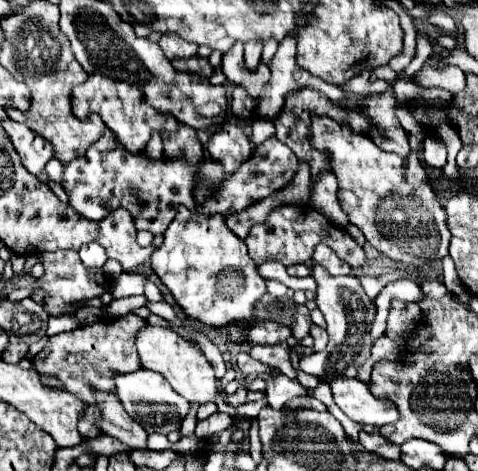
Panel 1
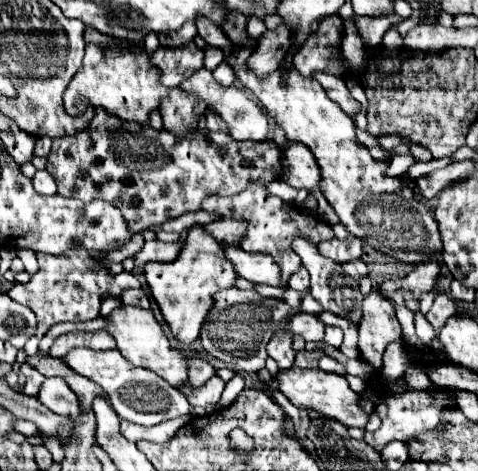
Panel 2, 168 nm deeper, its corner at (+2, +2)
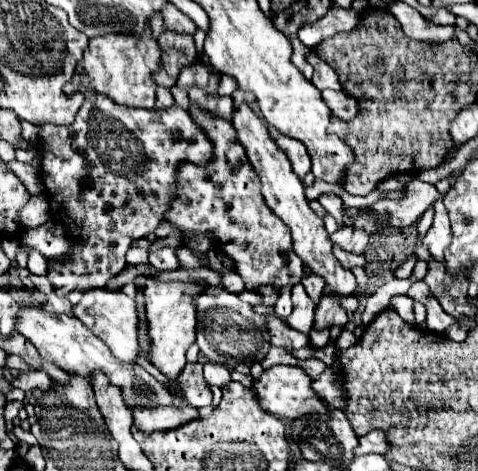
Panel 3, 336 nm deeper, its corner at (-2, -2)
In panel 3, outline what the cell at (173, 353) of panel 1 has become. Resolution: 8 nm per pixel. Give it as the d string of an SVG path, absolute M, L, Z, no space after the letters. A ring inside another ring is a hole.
M98 289L98 291L86 291L82 301L74 305L74 315L82 319L82 323L98 335L108 349L112 351L114 357L122 359L124 363L136 363L140 355L138 347L138 315L136 315L136 303L126 297L122 291L108 291L108 289Z

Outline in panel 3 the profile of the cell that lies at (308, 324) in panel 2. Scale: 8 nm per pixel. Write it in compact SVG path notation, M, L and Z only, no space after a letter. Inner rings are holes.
M326 297L318 303L316 313L314 313L314 329L316 331L324 331L324 329L332 329L332 327L344 327L346 323L348 323L346 311L332 297Z

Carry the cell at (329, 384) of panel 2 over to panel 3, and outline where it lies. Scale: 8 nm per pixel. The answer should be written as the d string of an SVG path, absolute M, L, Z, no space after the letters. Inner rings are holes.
M274 365L262 373L262 377L254 385L254 391L260 399L262 409L282 419L300 419L306 415L332 415L328 403L312 389L312 377L302 367Z

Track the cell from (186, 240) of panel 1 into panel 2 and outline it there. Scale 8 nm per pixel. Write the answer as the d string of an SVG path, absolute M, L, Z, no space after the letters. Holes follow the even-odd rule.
M194 225L188 233L186 247L174 263L146 263L144 277L150 285L152 299L158 303L164 321L170 325L174 339L182 343L192 343L198 339L198 331L206 319L206 311L210 309L212 295L220 289L232 287L236 281L236 273L230 261L224 257L224 249L220 243L210 237L200 225Z

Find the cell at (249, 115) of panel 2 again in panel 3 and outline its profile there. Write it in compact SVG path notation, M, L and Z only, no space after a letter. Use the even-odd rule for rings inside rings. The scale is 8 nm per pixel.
M242 103L240 109L234 109L234 129L236 129L238 141L242 143L242 147L246 147L246 155L248 155L254 171L260 177L262 195L264 195L268 207L290 227L294 253L316 275L322 275L324 273L322 269L326 269L326 265L338 265L338 259L332 253L332 243L328 239L328 233L324 229L324 223L310 209L310 205L308 205L308 201L304 197L304 185L302 185L302 181L292 173L290 161L286 159L286 155L282 153L282 149L274 143L268 127L250 109L250 105Z

